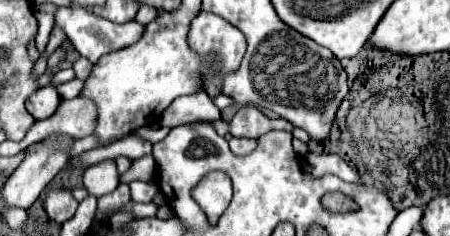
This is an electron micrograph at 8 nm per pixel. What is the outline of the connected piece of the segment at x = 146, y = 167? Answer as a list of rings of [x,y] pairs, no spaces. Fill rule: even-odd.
[[[151,155],[137,159],[131,163],[131,167],[119,177],[121,183],[131,183],[131,181],[151,181],[155,175],[155,161]]]

